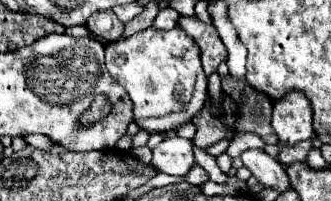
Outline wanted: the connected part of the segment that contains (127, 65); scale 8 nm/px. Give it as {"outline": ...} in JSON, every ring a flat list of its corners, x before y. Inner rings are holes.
{"outline":[[149,27,131,37,121,37,107,45,105,63,113,79,127,89,135,105,137,125,149,133,175,131,205,105,207,75,201,65,201,49,181,27,169,31]]}

